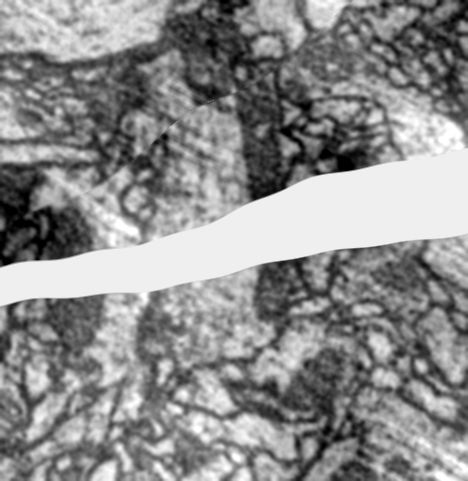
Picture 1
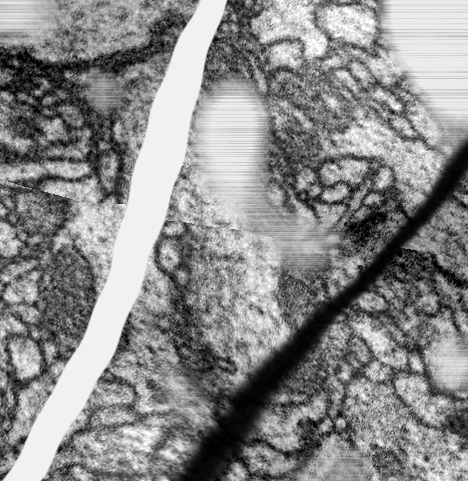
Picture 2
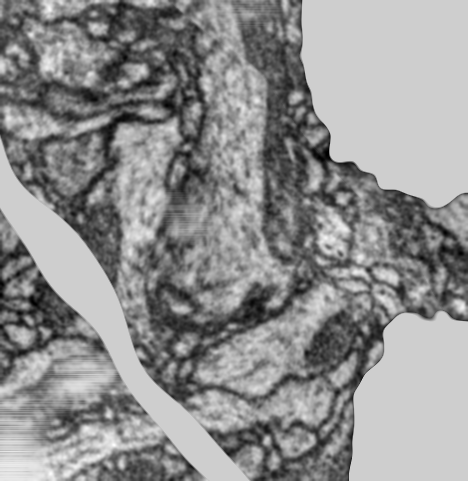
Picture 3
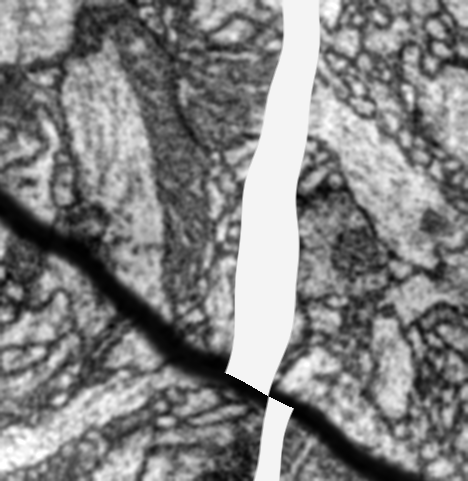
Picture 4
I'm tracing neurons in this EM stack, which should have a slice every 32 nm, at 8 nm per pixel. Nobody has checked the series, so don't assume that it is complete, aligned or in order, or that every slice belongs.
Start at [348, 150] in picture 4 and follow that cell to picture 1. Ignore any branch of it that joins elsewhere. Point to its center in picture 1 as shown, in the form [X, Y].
[462, 253]

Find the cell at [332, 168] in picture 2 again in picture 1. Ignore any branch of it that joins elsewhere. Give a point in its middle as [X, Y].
[343, 109]

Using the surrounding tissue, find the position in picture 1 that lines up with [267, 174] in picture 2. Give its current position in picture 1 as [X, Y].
[259, 116]

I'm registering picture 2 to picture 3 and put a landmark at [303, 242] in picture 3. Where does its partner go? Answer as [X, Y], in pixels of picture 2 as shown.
[314, 304]

